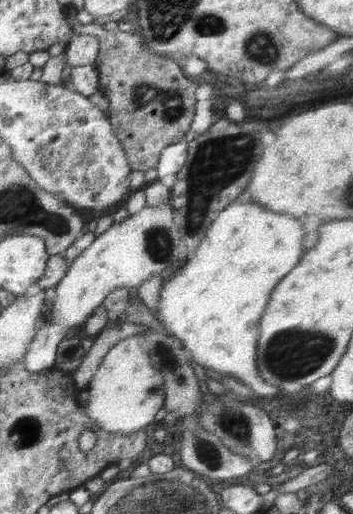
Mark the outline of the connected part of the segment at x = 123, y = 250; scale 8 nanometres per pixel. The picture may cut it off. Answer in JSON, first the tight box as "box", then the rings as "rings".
{"box":[26,202,186,372],"rings":[[[167,202],[156,207],[147,204],[144,209],[127,217],[120,223],[116,222],[105,234],[95,239],[90,248],[82,256],[79,256],[75,263],[71,264],[70,272],[53,291],[48,310],[46,310],[46,314],[40,320],[38,336],[35,337],[30,352],[26,356],[27,370],[41,372],[42,370],[55,367],[59,358],[58,350],[60,349],[60,344],[67,339],[67,332],[73,330],[73,328],[78,330],[78,326],[89,321],[95,314],[95,311],[105,302],[105,298],[109,294],[113,294],[117,288],[141,288],[147,280],[153,278],[153,274],[159,274],[165,268],[175,266],[175,262],[186,260],[186,244],[181,242],[179,226],[175,224],[175,221],[175,206],[171,203]]]}

